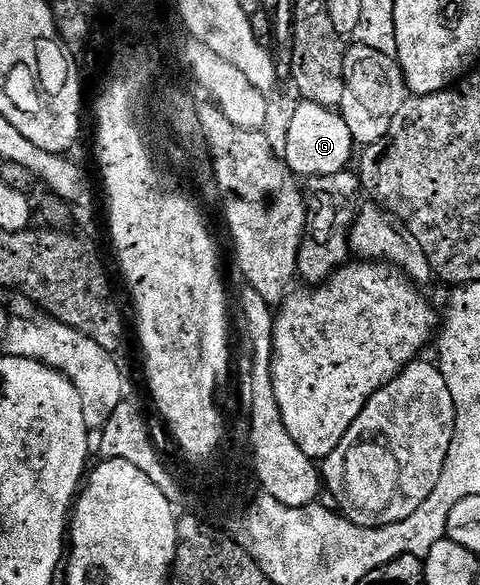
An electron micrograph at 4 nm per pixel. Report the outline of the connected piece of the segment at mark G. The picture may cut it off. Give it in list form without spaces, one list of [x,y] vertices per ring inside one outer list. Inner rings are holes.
[[[307,101],[299,105],[301,107],[293,113],[288,123],[288,140],[284,143],[284,151],[282,147],[282,158],[293,175],[310,180],[345,170],[351,164],[348,162],[352,159],[354,144],[339,110]]]

